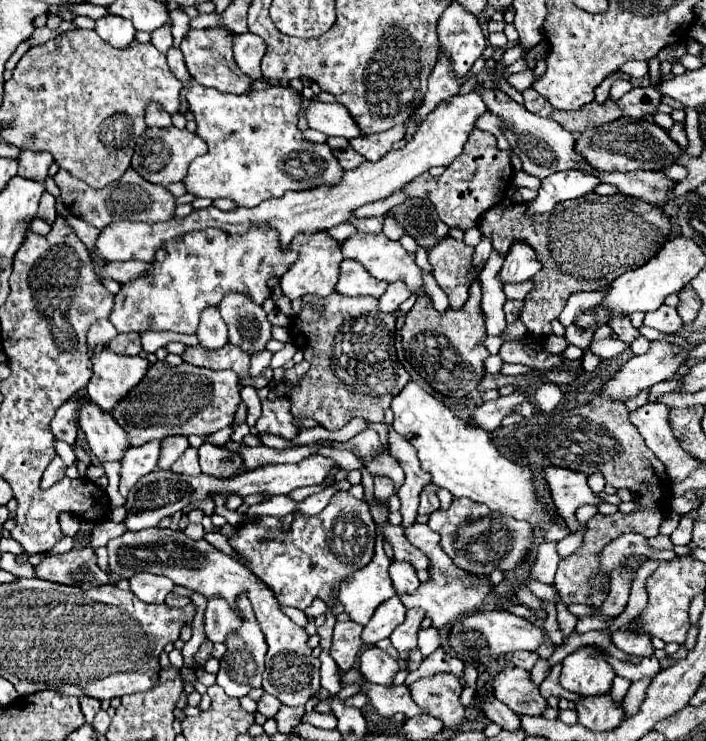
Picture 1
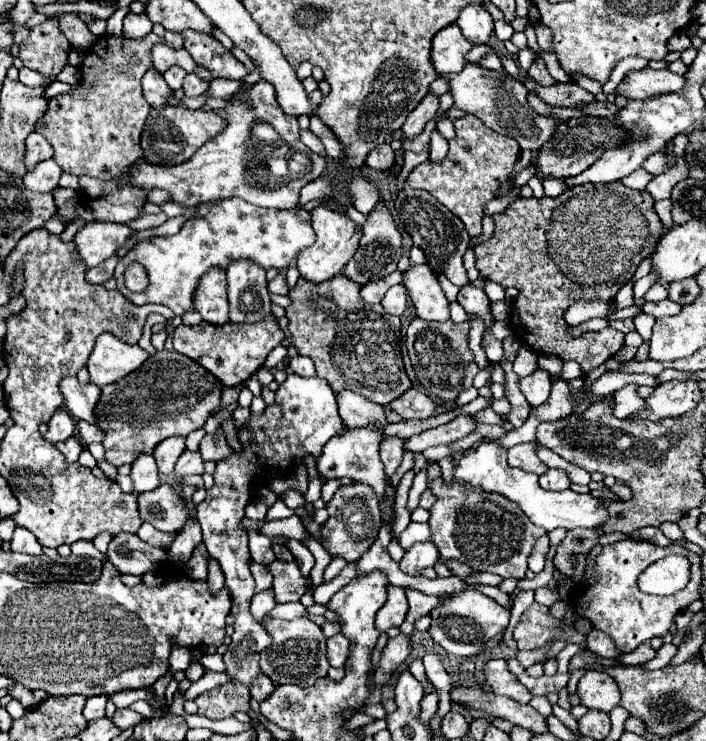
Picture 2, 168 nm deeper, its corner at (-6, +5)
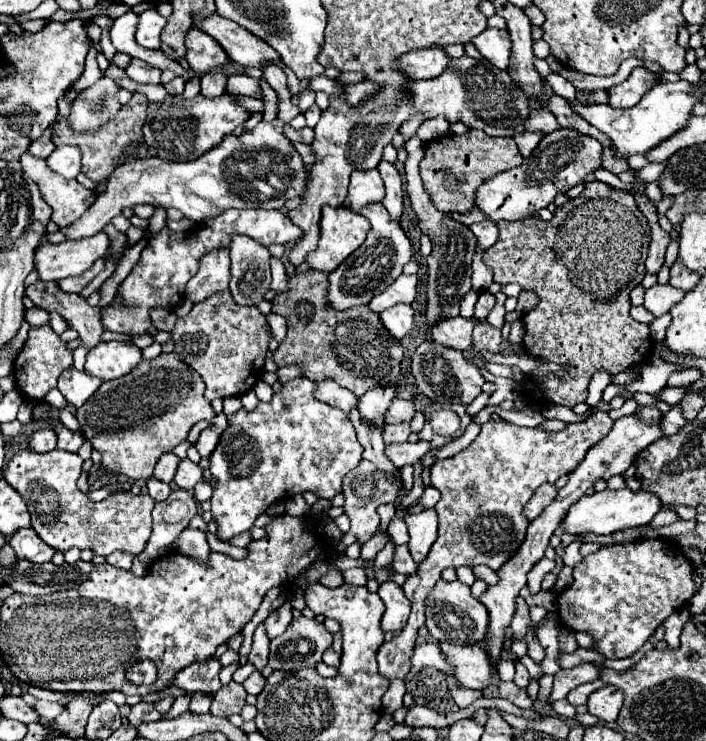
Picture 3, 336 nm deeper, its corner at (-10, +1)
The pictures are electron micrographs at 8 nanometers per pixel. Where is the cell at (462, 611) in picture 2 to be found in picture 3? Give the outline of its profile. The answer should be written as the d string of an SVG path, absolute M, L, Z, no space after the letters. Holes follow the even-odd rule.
M438 581L426 599L426 627L436 641L446 641L450 645L474 645L482 641L488 633L488 609L472 597L470 587L460 581Z

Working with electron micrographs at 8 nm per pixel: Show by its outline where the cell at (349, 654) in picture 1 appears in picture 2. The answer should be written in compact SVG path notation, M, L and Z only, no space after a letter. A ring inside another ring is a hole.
M334 635L328 639L326 643L326 651L328 651L328 663L332 667L344 667L346 659L348 659L348 647L350 641L344 635Z

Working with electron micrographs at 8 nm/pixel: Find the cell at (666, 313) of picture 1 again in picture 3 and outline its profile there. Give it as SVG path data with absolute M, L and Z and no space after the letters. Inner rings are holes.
M654 285L652 289L646 291L644 295L644 307L654 315L654 317L660 317L660 315L666 315L670 313L670 309L680 303L684 297L682 291L670 287L670 285Z

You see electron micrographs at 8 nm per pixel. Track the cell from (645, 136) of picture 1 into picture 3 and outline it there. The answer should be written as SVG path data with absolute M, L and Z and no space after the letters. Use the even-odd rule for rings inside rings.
M556 129L542 137L534 153L524 159L518 169L510 169L492 177L482 189L478 189L476 207L482 209L492 221L518 221L526 219L532 213L548 207L554 201L554 195L566 193L578 183L584 183L602 165L602 143L590 135L584 135L576 129Z

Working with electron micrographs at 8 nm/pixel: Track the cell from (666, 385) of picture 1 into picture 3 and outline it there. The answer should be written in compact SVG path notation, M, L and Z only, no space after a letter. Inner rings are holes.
M628 398L621 408L609 411L609 415L611 418L620 418L624 415L630 415L635 411L637 406L638 404L633 398Z

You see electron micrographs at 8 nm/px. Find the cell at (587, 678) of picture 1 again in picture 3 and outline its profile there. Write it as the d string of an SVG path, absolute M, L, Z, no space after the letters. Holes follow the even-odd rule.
M604 685L588 697L588 711L606 723L616 721L624 703L624 693L614 685Z

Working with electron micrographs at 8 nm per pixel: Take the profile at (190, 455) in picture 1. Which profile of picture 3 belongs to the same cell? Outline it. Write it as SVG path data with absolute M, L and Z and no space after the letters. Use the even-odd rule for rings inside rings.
M182 459L180 465L178 465L178 471L176 471L176 477L174 477L174 483L180 487L180 489L186 489L190 491L202 477L202 467L192 463L190 459Z

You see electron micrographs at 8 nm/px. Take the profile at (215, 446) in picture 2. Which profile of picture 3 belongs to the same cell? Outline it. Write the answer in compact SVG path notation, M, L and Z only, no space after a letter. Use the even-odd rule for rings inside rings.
M220 413L220 415L216 415L212 419L212 425L200 433L198 443L196 443L196 449L202 455L202 459L208 459L210 453L218 447L218 441L220 441L226 425L228 425L228 419L224 417L224 413Z

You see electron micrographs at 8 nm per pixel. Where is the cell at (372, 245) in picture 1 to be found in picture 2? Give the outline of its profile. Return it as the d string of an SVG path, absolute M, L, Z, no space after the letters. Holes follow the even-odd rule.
M414 265L404 273L404 285L408 287L410 299L416 307L416 315L424 321L446 321L450 319L448 299L428 265Z

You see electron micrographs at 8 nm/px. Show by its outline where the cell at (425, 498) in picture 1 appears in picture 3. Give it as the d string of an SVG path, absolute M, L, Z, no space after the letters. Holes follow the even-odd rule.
M426 487L426 489L424 489L424 495L420 497L418 503L420 503L422 507L434 507L434 505L438 503L438 499L440 499L440 493L434 491L432 487Z

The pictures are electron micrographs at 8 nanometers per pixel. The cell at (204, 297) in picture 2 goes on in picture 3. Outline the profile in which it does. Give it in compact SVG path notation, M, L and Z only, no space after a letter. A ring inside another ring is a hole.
M218 249L218 253L208 253L202 257L198 273L188 281L186 297L192 303L202 303L214 293L226 291L230 283L230 259L228 249Z

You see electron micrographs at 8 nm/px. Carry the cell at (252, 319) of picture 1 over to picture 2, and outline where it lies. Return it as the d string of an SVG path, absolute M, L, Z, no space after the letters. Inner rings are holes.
M232 261L226 269L228 273L228 301L230 301L230 321L234 323L256 323L270 315L270 295L268 295L268 281L266 271L260 265L254 265L254 261Z

